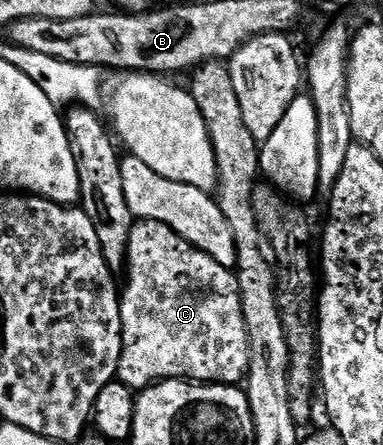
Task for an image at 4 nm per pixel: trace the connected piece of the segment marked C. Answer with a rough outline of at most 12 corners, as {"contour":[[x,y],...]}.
{"contour":[[130,232],[119,381],[247,379],[240,279]]}

